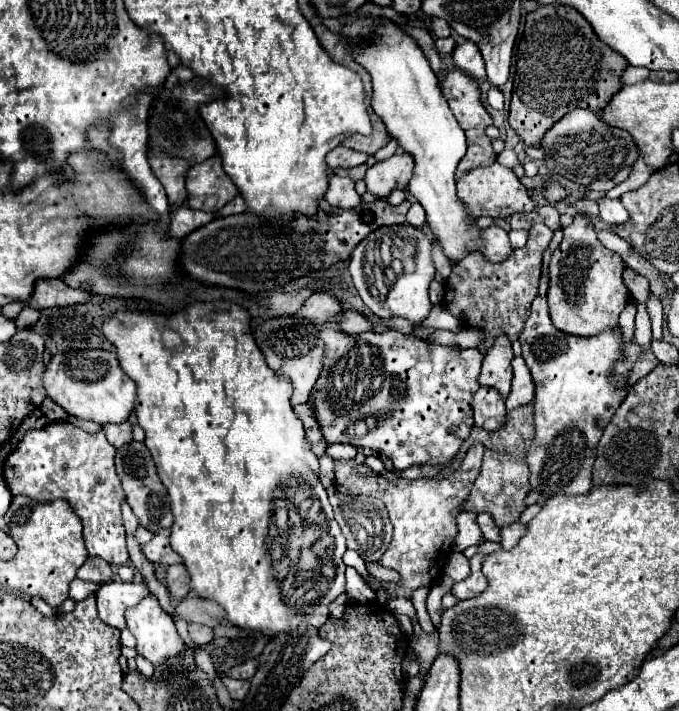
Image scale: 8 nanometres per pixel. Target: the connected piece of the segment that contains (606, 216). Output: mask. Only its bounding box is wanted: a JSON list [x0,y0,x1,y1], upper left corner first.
[597,197,629,225]

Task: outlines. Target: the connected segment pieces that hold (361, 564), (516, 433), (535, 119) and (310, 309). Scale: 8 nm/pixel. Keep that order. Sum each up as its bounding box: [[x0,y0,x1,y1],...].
[[343,549,368,579],[463,403,535,527],[509,5,627,145],[297,291,343,325]]

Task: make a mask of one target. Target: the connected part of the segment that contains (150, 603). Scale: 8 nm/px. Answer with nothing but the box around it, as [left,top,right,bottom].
[125,595,185,665]

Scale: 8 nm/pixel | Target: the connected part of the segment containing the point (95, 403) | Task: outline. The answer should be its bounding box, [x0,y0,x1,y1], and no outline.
[43,349,137,425]

